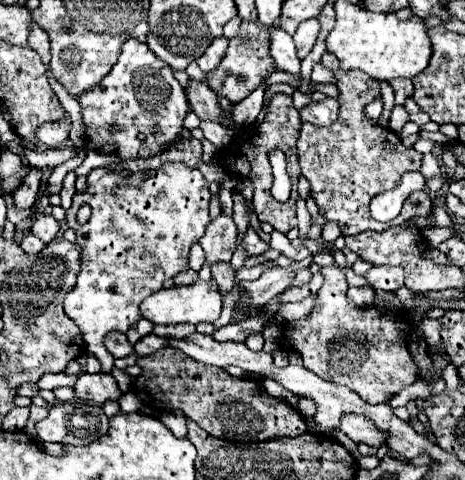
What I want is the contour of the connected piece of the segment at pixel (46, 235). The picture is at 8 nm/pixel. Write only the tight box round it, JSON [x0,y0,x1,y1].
[32,214,60,242]

